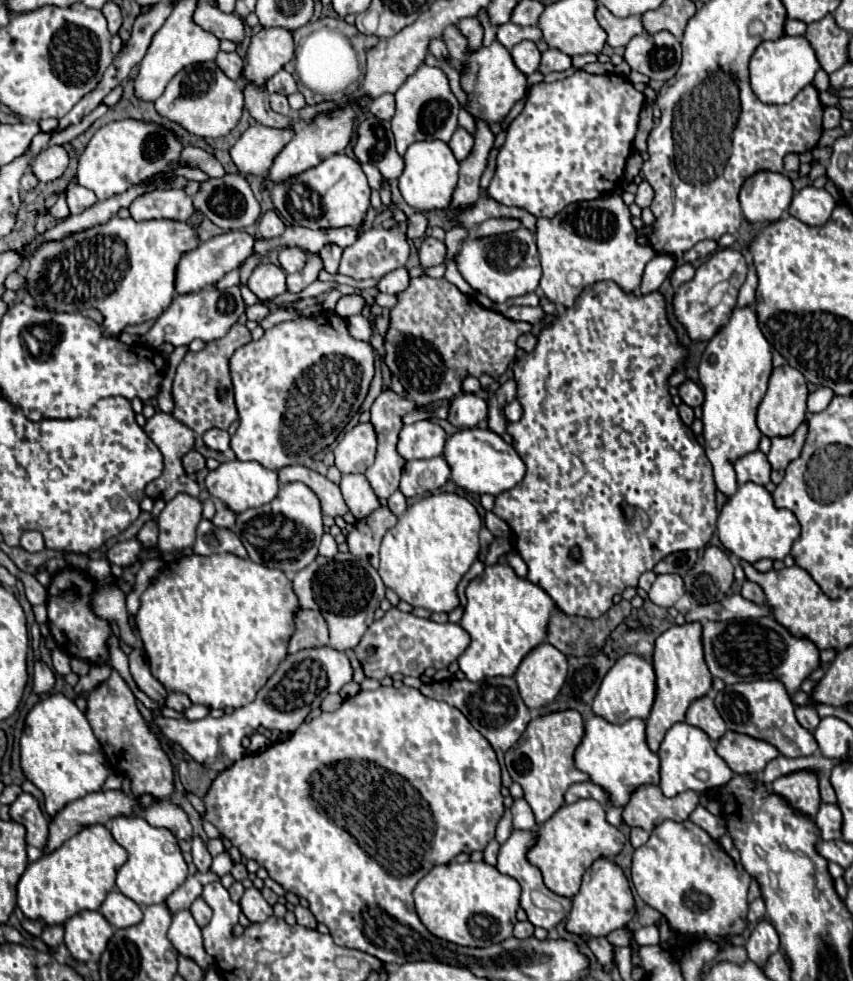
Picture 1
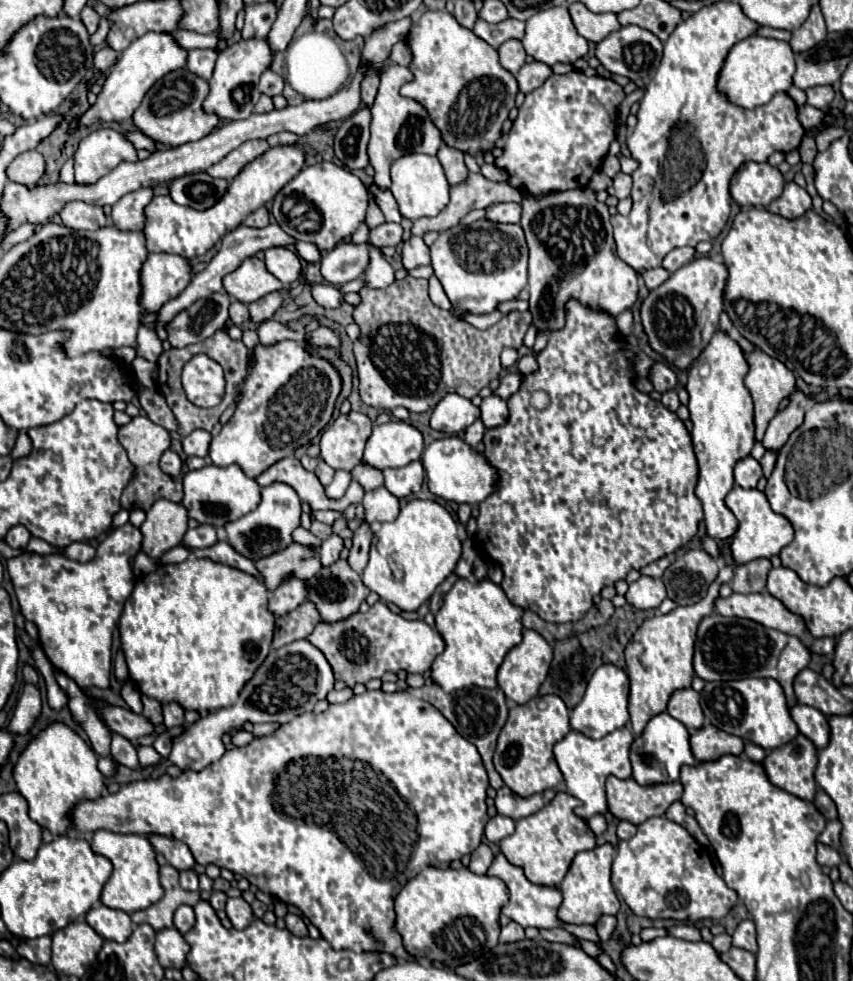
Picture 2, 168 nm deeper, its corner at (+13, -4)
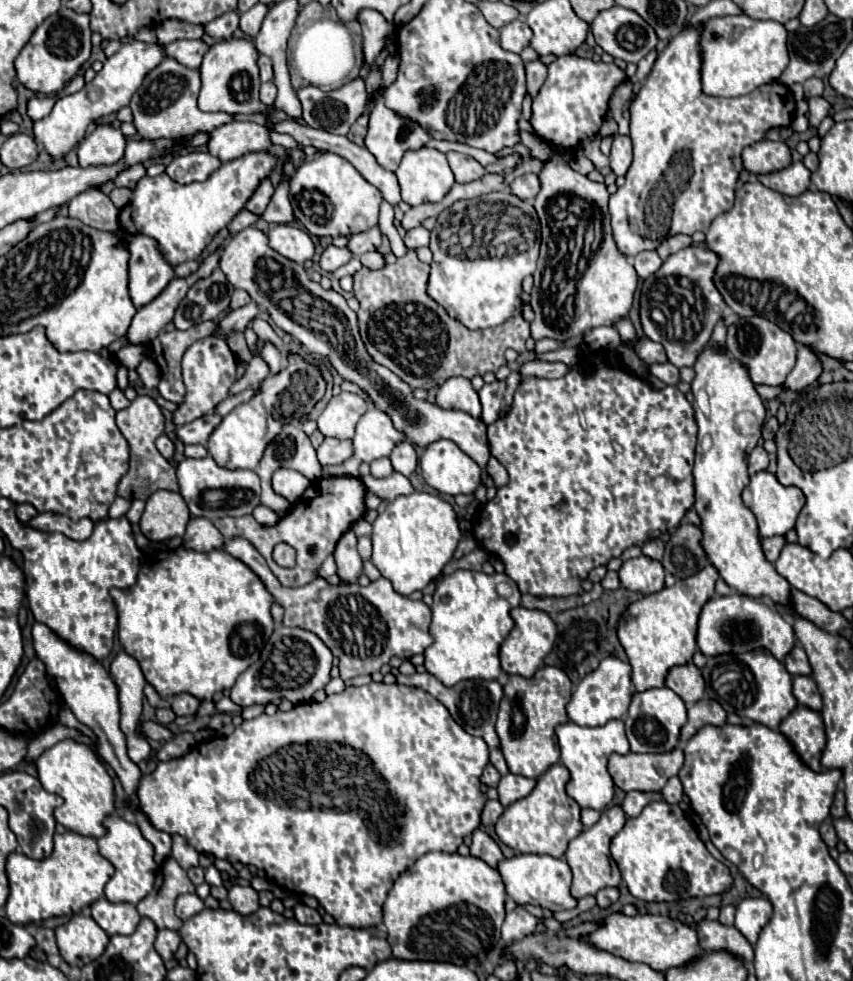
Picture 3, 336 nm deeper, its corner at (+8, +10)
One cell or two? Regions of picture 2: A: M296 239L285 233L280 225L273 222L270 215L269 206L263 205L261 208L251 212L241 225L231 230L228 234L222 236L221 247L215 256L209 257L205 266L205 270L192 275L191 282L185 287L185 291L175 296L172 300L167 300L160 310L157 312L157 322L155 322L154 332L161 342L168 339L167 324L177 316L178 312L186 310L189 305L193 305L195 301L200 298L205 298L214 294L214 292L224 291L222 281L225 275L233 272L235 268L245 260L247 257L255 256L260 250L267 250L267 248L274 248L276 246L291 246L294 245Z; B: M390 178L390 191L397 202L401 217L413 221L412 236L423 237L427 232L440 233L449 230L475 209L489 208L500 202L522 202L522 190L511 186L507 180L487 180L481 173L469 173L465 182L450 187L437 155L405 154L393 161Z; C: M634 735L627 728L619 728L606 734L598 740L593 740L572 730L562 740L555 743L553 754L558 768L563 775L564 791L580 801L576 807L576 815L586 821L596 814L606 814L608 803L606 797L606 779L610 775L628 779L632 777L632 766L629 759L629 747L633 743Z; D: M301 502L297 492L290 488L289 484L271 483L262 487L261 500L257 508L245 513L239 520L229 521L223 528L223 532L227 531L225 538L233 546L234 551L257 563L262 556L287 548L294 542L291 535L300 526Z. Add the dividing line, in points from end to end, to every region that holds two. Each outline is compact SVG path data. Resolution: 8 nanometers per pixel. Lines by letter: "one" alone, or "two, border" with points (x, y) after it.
A: two, border (272, 222), (262, 227), (253, 227), (242, 223)
B: two, border (450, 187), (449, 200), (435, 215), (423, 216), (413, 221)
C: one
D: one

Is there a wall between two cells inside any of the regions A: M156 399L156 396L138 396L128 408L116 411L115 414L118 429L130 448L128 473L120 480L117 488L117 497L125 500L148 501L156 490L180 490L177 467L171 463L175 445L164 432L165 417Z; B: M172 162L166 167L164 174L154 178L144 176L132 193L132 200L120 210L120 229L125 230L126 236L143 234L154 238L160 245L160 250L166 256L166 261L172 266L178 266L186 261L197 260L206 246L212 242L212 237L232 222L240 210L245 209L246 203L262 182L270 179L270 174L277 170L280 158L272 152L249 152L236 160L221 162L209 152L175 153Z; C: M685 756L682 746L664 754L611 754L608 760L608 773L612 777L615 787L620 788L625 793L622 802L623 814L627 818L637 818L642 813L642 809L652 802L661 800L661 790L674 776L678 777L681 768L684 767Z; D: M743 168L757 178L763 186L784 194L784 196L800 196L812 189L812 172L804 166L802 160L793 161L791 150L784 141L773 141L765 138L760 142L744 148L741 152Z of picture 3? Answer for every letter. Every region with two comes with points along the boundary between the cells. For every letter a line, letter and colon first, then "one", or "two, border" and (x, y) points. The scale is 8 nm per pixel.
A: two, border (164, 434), (162, 433), (154, 443), (157, 450), (170, 461)
B: two, border (223, 163), (203, 181), (192, 181), (183, 184), (165, 174)
C: two, border (625, 793), (632, 790), (660, 793)
D: two, border (794, 161), (777, 171), (754, 176)

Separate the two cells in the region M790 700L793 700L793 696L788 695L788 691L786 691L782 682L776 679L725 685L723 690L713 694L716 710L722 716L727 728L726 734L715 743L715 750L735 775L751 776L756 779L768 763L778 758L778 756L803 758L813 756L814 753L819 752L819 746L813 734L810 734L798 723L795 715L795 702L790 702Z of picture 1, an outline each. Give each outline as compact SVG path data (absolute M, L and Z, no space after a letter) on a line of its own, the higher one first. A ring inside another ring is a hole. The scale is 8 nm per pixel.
M755 680L739 684L725 685L725 688L713 694L713 702L726 724L727 731L746 734L756 740L762 740L775 746L780 755L786 758L803 758L819 752L819 746L813 734L800 726L795 715L793 696L782 682L773 680Z
M726 731L715 743L715 750L735 775L754 779L758 778L768 763L781 756L772 744L732 731Z

